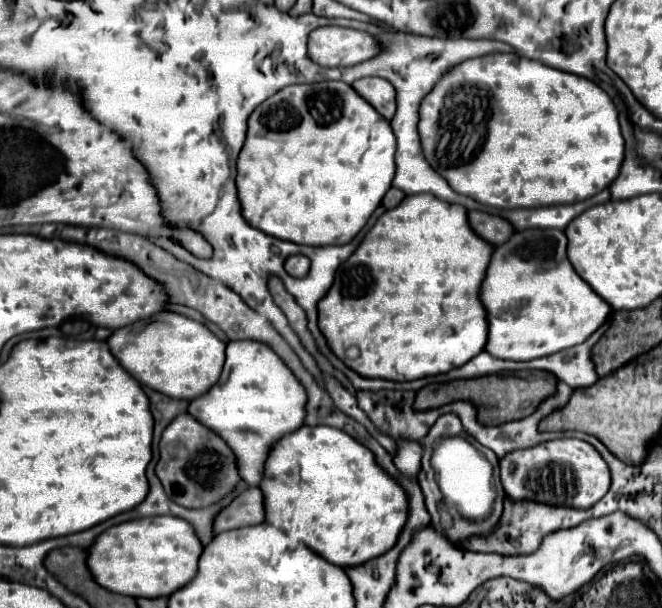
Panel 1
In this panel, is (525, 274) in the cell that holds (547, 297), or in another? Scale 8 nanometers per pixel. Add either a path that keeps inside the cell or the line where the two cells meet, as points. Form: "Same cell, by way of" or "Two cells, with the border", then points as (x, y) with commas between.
Same cell, by way of (534, 287)

